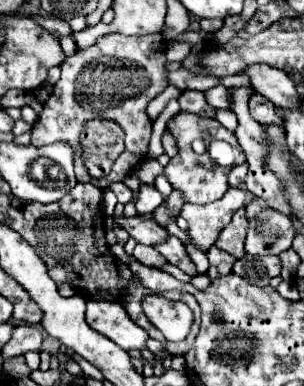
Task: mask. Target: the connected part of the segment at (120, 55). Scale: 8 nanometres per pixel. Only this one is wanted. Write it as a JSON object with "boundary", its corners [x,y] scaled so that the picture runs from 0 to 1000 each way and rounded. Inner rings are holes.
{"boundary":[[[349,88],[316,104],[309,119],[283,130],[257,130],[237,150],[204,161],[204,202],[178,223],[171,249],[145,269],[118,326],[105,332],[105,373],[151,378],[191,363],[217,363],[243,378],[243,430],[257,472],[303,472],[289,435],[270,415],[263,389],[263,337],[289,311],[342,306],[382,316],[408,337],[408,394],[382,409],[368,446],[329,466],[309,466],[329,487],[349,487],[355,472],[388,472],[428,446],[441,446],[461,420],[487,399],[487,363],[500,347],[500,316],[480,295],[487,264],[520,249],[553,223],[553,181],[546,181],[546,109],[533,88],[500,93],[401,93],[401,88]]]}

